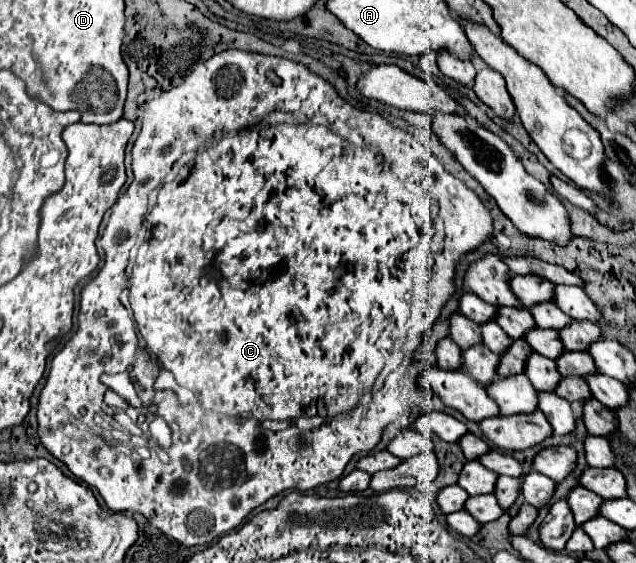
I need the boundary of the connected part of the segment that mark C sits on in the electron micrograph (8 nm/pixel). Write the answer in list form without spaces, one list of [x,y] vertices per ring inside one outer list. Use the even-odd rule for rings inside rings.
[[[227,49],[227,51],[221,51],[221,53],[213,55],[209,61],[197,65],[189,73],[189,77],[183,79],[183,83],[179,87],[161,93],[157,99],[153,99],[147,105],[145,119],[143,119],[143,129],[141,129],[139,137],[133,143],[131,155],[133,155],[135,179],[127,187],[127,191],[121,193],[119,199],[115,201],[115,205],[111,207],[109,223],[107,223],[107,227],[101,235],[101,247],[105,251],[105,265],[97,273],[97,277],[93,277],[83,287],[83,291],[81,291],[81,309],[79,309],[79,329],[67,341],[67,345],[55,355],[55,359],[51,363],[51,373],[47,377],[45,387],[41,389],[41,395],[39,395],[39,409],[37,409],[39,437],[41,437],[41,443],[47,447],[47,451],[53,457],[57,457],[59,461],[63,461],[75,477],[79,477],[81,481],[85,481],[87,485],[91,485],[99,491],[99,495],[103,497],[105,505],[111,511],[131,511],[131,513],[139,511],[147,517],[147,521],[153,527],[157,527],[165,535],[171,535],[179,543],[183,543],[187,547],[205,545],[205,543],[211,543],[213,539],[221,537],[223,533],[239,527],[243,523],[243,519],[255,507],[259,507],[269,497],[275,497],[285,489],[307,491],[315,485],[323,485],[327,481],[339,479],[345,465],[349,463],[349,459],[355,453],[371,451],[379,443],[383,427],[387,423],[395,421],[403,413],[403,405],[399,403],[399,399],[395,399],[395,393],[389,391],[391,381],[386,381],[386,379],[390,373],[398,370],[403,362],[404,354],[401,348],[404,341],[406,341],[408,327],[411,326],[409,324],[411,321],[411,319],[409,320],[409,297],[411,297],[409,291],[413,289],[413,279],[421,287],[427,287],[427,283],[431,279],[427,291],[431,289],[429,293],[435,295],[435,309],[439,309],[445,301],[441,295],[443,293],[451,295],[455,291],[453,289],[453,267],[455,267],[455,263],[459,261],[459,257],[463,253],[479,247],[485,239],[489,239],[491,233],[493,233],[493,225],[491,225],[491,215],[483,207],[479,197],[469,187],[465,187],[465,183],[461,183],[459,179],[449,175],[443,169],[443,165],[433,157],[433,153],[429,149],[425,149],[413,135],[389,125],[379,113],[365,113],[365,111],[353,109],[349,103],[345,103],[337,95],[337,91],[325,79],[311,73],[305,65],[283,59],[283,57],[271,57],[271,55],[261,55],[261,53],[245,53],[245,51],[237,51],[237,49]],[[273,113],[301,113],[309,121],[315,119],[315,117],[323,117],[331,129],[327,129],[323,125],[312,125],[308,122],[281,123],[277,126],[265,125],[267,117],[271,117]],[[149,171],[161,171],[163,173],[165,181],[163,181],[161,187],[159,187],[159,177],[157,177],[157,185],[153,185],[155,181],[149,175]],[[153,187],[159,187],[157,203],[155,203],[153,211],[147,215],[147,237],[145,237],[143,245],[139,247],[139,253],[135,257],[135,265],[131,269],[131,277],[127,277],[125,267],[129,263],[129,251],[137,243],[137,233],[143,225],[143,217],[145,217],[145,211],[147,211],[147,195],[153,191]],[[435,201],[437,201],[437,213],[443,219],[443,227],[445,227],[441,247],[443,247],[443,253],[449,251],[449,259],[447,257],[431,259],[433,219],[435,219],[433,217],[433,205],[435,205]],[[127,281],[129,281],[129,301],[131,301],[133,317],[139,325],[139,331],[141,331],[143,339],[147,341],[147,351],[153,353],[163,363],[163,367],[169,369],[175,375],[177,381],[165,369],[161,369],[159,375],[157,375],[159,367],[155,363],[155,357],[149,355],[145,349],[139,349],[133,319],[131,319],[129,311],[119,301],[121,287],[125,287]],[[119,371],[129,373],[131,383],[137,387],[137,395],[139,395],[141,403],[151,403],[151,407],[157,406],[159,415],[153,415],[153,419],[149,423],[149,432],[158,444],[163,446],[163,449],[169,448],[169,451],[167,451],[169,461],[161,461],[157,455],[151,455],[149,459],[141,459],[139,465],[133,465],[133,457],[123,455],[119,445],[109,445],[101,435],[97,435],[95,431],[85,427],[75,417],[77,415],[75,411],[92,411],[92,418],[93,415],[101,413],[103,407],[105,407],[103,399],[105,399],[105,391],[107,390],[107,386],[101,383],[101,375],[113,375],[113,373],[119,373]],[[153,383],[155,383],[157,389],[175,391],[177,397],[175,404],[171,400],[166,403],[159,400],[163,399],[167,393],[157,391],[153,387]],[[220,413],[239,415],[239,417],[255,417],[255,419],[261,419],[261,421],[265,421],[265,419],[295,419],[299,415],[323,415],[323,417],[337,415],[337,419],[329,419],[325,425],[309,429],[309,431],[299,431],[295,425],[289,425],[287,429],[273,431],[269,427],[263,427],[259,421],[251,421],[251,419],[247,419],[247,421],[245,419],[219,421]],[[173,425],[178,426],[177,433],[173,433],[176,432],[175,429],[170,428]]]

